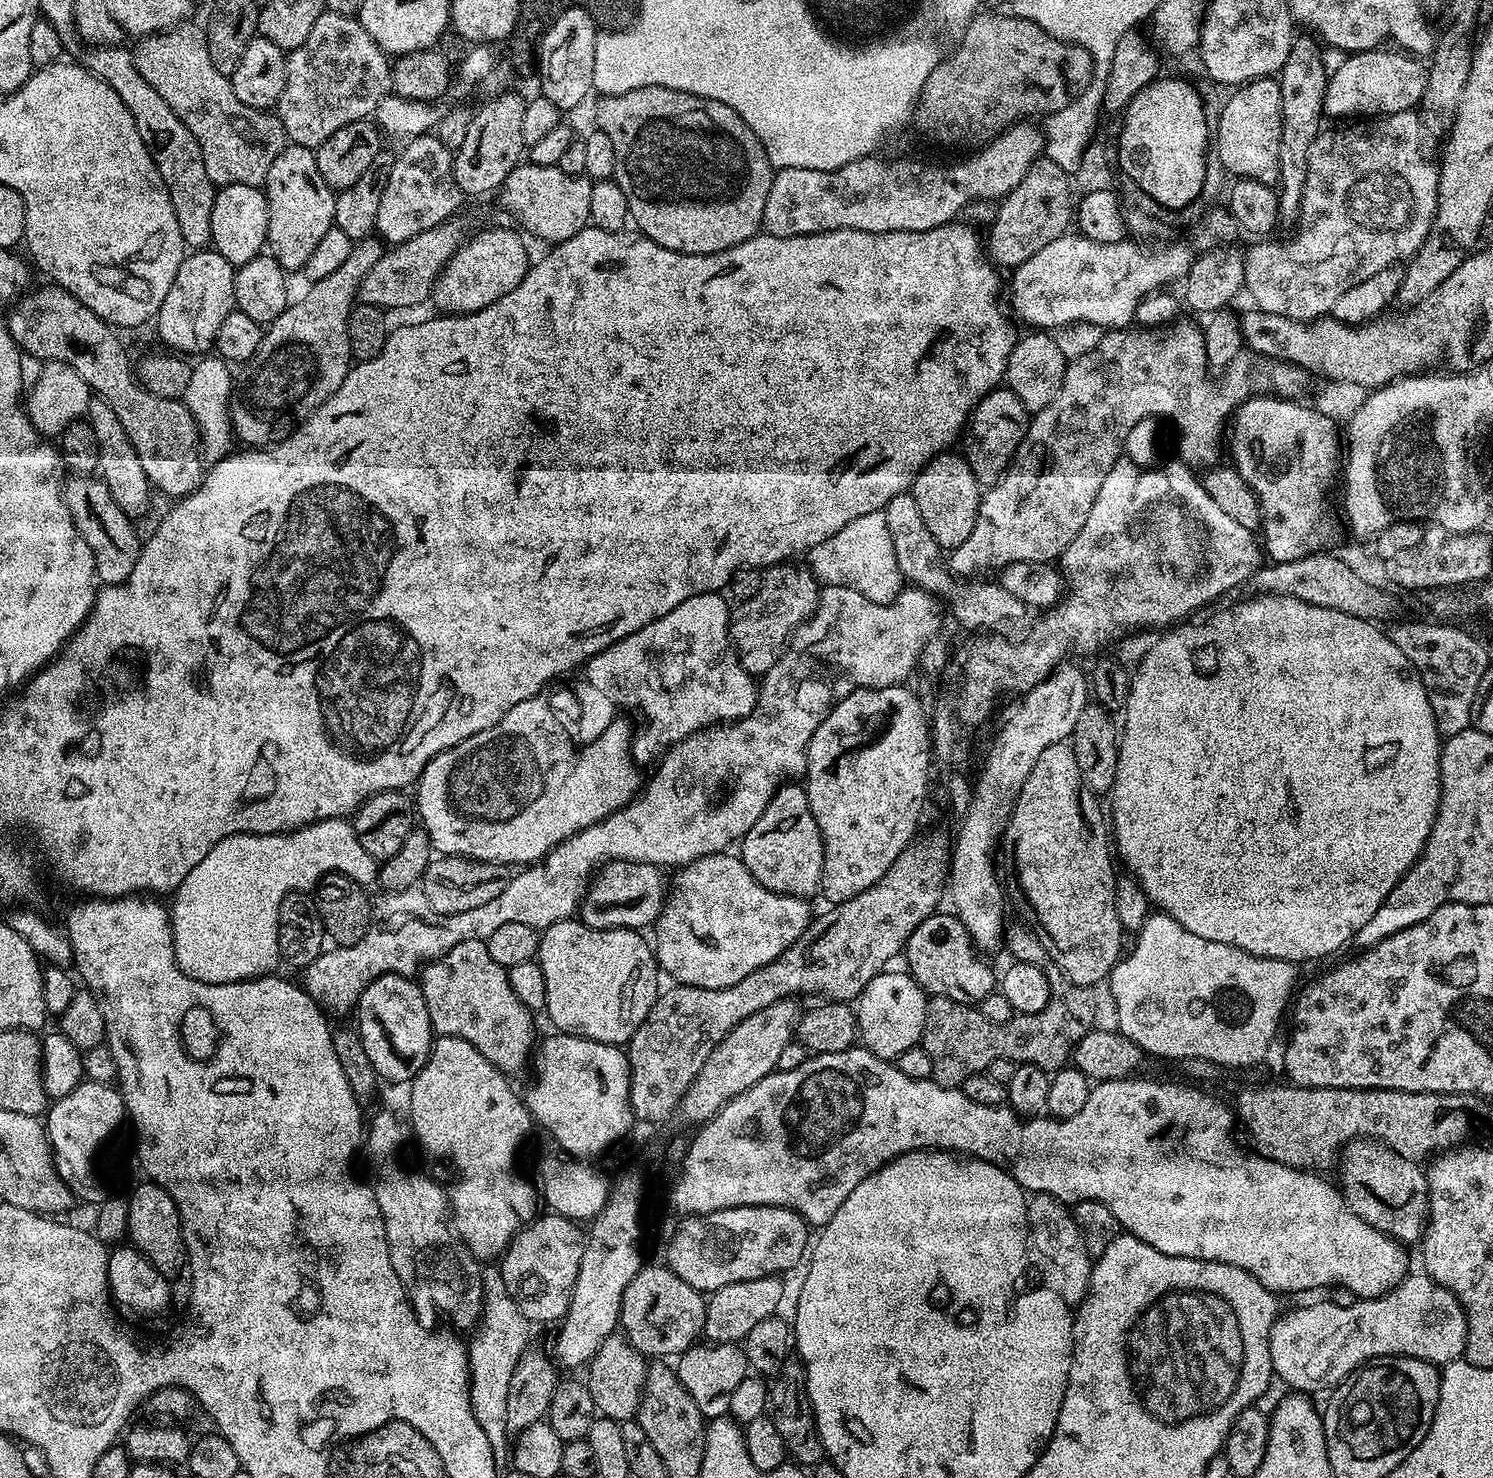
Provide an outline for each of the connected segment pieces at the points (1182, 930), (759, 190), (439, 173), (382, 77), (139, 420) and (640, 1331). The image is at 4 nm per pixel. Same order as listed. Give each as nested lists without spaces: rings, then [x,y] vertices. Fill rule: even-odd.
[[[1159,910],[1153,911],[1148,917],[1140,931],[1135,933],[1136,945],[1132,948],[1132,953],[1117,960],[1113,966],[1111,974],[1106,981],[1106,987],[1112,991],[1112,1004],[1116,1007],[1116,1024],[1123,1036],[1130,1038],[1149,1057],[1170,1056],[1177,1062],[1185,1060],[1209,1060],[1211,1064],[1224,1068],[1244,1068],[1247,1064],[1256,1064],[1268,1052],[1268,1043],[1272,1040],[1272,1035],[1276,1032],[1276,1027],[1280,1024],[1280,1019],[1284,1016],[1284,1007],[1293,999],[1292,987],[1296,984],[1297,965],[1291,964],[1289,960],[1263,960],[1260,956],[1251,956],[1248,952],[1238,950],[1234,946],[1226,946],[1222,942],[1210,942],[1210,938],[1198,938],[1198,934],[1190,934],[1186,926],[1182,926],[1174,918],[1170,918],[1167,912]]]
[[[644,86],[638,90],[630,90],[626,94],[600,96],[597,101],[595,127],[606,133],[610,138],[610,143],[614,146],[614,158],[616,159],[614,179],[616,185],[622,190],[622,194],[626,194],[631,223],[643,235],[648,236],[654,242],[658,242],[658,246],[662,246],[666,250],[674,250],[691,256],[705,256],[722,250],[730,250],[730,246],[738,246],[761,231],[766,200],[770,198],[774,169],[768,160],[762,142],[754,134],[754,130],[750,130],[750,126],[746,126],[746,122],[742,122],[742,118],[738,114],[734,114],[734,110],[730,110],[730,106],[717,100],[695,96],[689,92],[670,90],[666,86]]]
[[[435,134],[418,136],[403,145],[404,148],[392,161],[390,178],[386,182],[386,190],[382,190],[382,202],[378,205],[378,218],[376,219],[376,232],[385,245],[401,244],[414,234],[422,234],[422,230],[430,230],[444,220],[453,219],[457,215],[456,207],[462,201],[462,193],[458,182],[454,182],[453,149],[438,139]]]
[[[324,11],[318,22],[314,22],[306,42],[287,53],[287,58],[286,90],[282,90],[278,115],[285,137],[304,148],[315,150],[319,144],[326,142],[326,138],[330,138],[330,134],[342,130],[342,126],[369,119],[376,107],[392,92],[392,65],[389,57],[380,49],[378,42],[366,34],[356,16]]]
[[[47,287],[38,289],[36,293],[33,291],[31,294],[25,295],[15,305],[17,308],[6,317],[8,329],[16,345],[27,355],[29,352],[30,355],[37,356],[40,362],[57,360],[70,366],[99,399],[106,401],[110,410],[114,410],[114,414],[118,414],[118,422],[122,422],[122,430],[126,430],[134,450],[138,450],[138,458],[142,458],[142,470],[146,470],[149,485],[157,493],[159,493],[158,491],[165,492],[166,495],[172,496],[171,498],[191,495],[205,480],[206,460],[202,455],[200,431],[187,404],[183,399],[171,400],[170,398],[158,398],[158,394],[150,394],[150,390],[146,390],[140,384],[134,360],[132,364],[123,342],[120,341],[121,333],[113,325],[106,323],[98,314],[94,314],[94,310],[90,310],[82,302],[78,302],[78,298],[74,298],[64,288]]]
[[[652,1264],[649,1268],[648,1265],[641,1267],[640,1272],[634,1274],[630,1286],[626,1286],[624,1297],[620,1303],[618,1324],[622,1329],[624,1339],[641,1356],[645,1358],[651,1358],[651,1356],[656,1356],[652,1358],[668,1358],[664,1356],[678,1358],[703,1337],[707,1309],[705,1297],[698,1290],[694,1290],[694,1286],[682,1282],[682,1278],[675,1276],[666,1266],[660,1265],[659,1268],[658,1265]]]

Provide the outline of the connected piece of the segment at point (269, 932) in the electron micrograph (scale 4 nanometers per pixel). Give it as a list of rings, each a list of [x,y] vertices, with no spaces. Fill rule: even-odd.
[[[347,819],[338,820],[319,820],[316,824],[308,824],[304,828],[298,828],[295,832],[278,832],[275,836],[270,834],[250,834],[248,832],[238,832],[234,836],[227,836],[222,842],[218,842],[190,874],[181,882],[180,887],[176,889],[171,897],[170,903],[170,927],[172,929],[172,946],[176,964],[186,975],[194,978],[198,982],[207,984],[237,984],[239,980],[253,980],[255,976],[270,976],[277,971],[276,967],[281,967],[282,961],[278,954],[278,914],[280,913],[280,903],[289,899],[290,894],[304,894],[304,891],[315,889],[325,876],[331,875],[345,876],[350,878],[354,883],[361,886],[375,885],[378,880],[378,861],[373,856],[366,854],[362,850],[362,842],[358,842],[358,834],[354,834],[351,823]]]

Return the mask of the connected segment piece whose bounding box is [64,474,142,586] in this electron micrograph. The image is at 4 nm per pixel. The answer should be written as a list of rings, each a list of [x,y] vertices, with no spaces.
[[[95,475],[67,477],[64,494],[68,501],[68,509],[76,529],[86,538],[86,546],[90,546],[90,554],[94,554],[96,579],[101,585],[121,584],[130,578],[130,570],[134,570],[134,562],[138,562],[138,554],[142,547],[142,536],[136,533],[133,517],[127,516],[114,500],[114,494]]]

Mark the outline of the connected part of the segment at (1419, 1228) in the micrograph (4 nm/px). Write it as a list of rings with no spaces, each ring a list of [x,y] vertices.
[[[1361,1138],[1344,1145],[1342,1168],[1343,1164],[1342,1195],[1353,1214],[1405,1246],[1423,1237],[1428,1227],[1428,1178],[1417,1161],[1402,1158],[1402,1154],[1378,1140]]]

